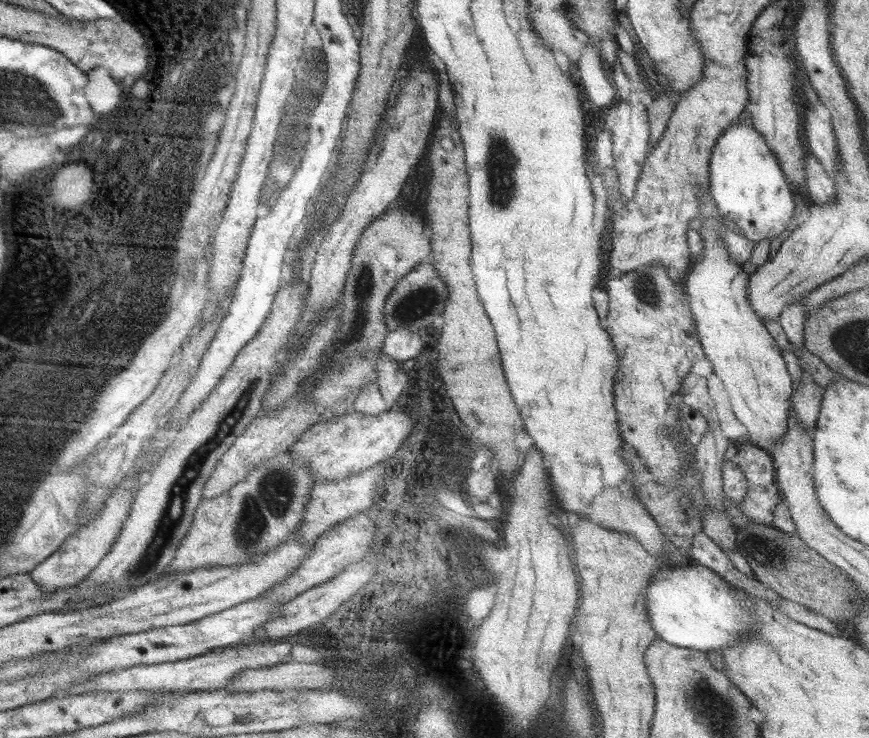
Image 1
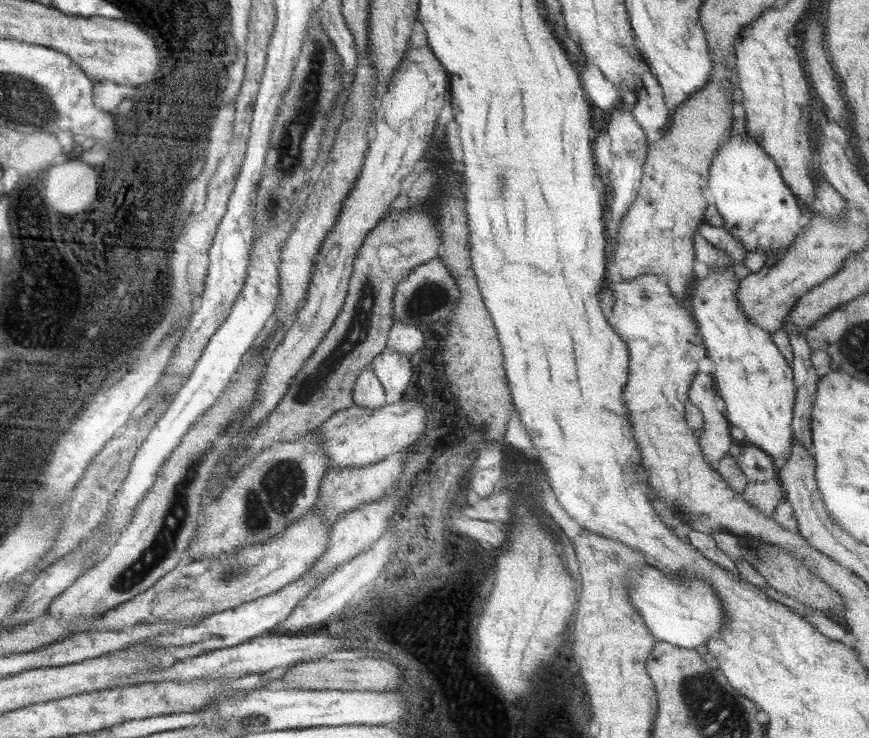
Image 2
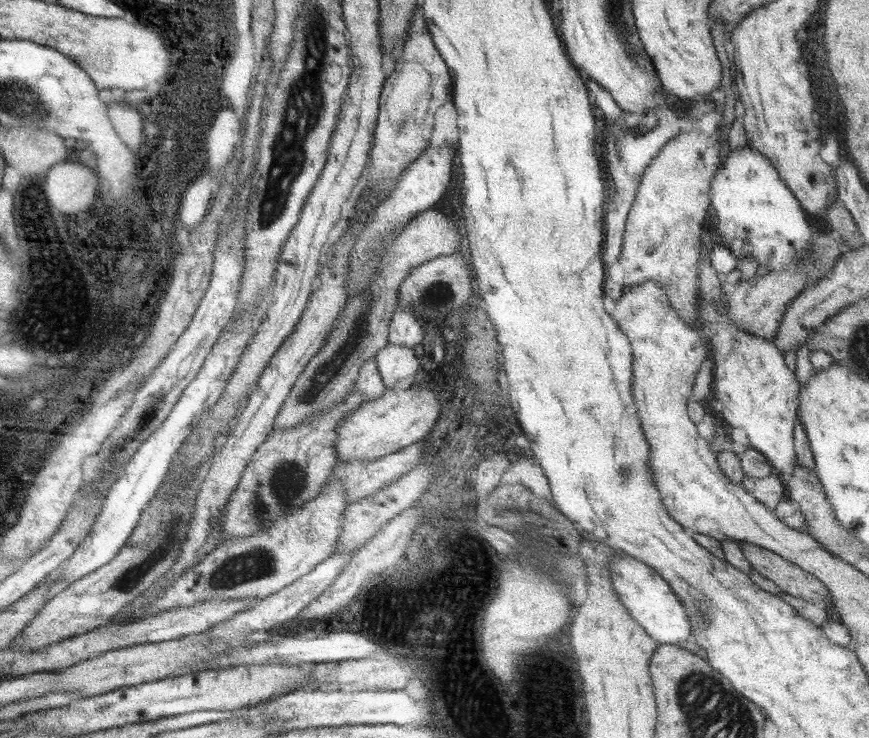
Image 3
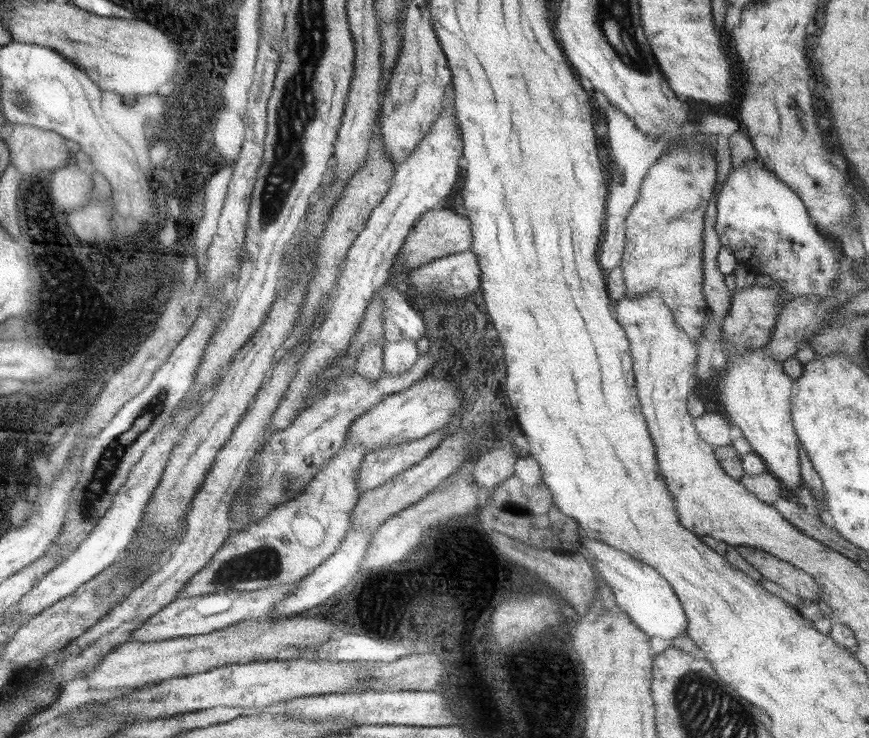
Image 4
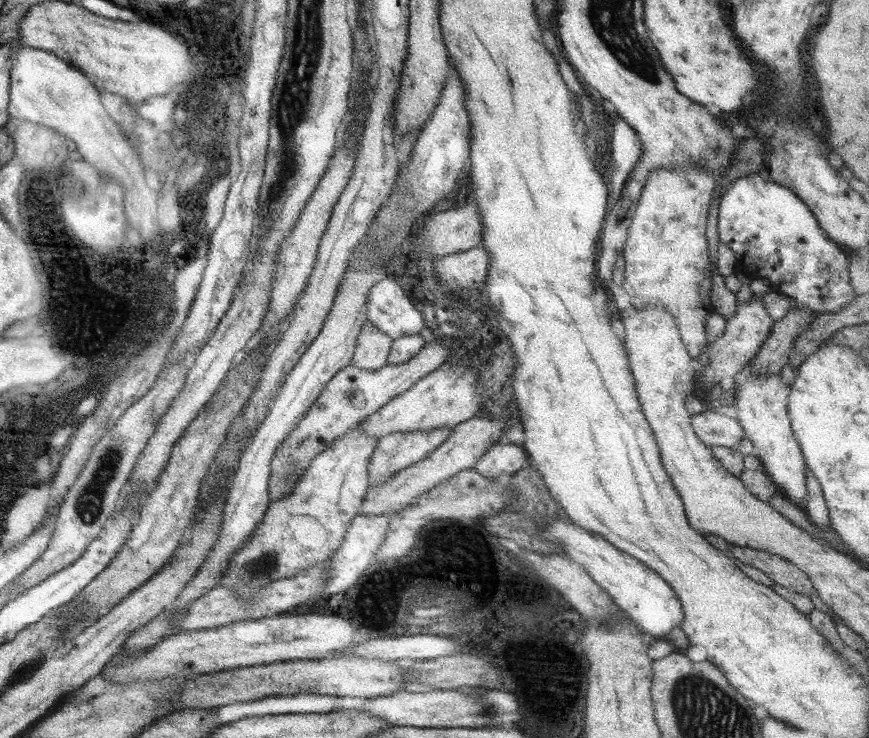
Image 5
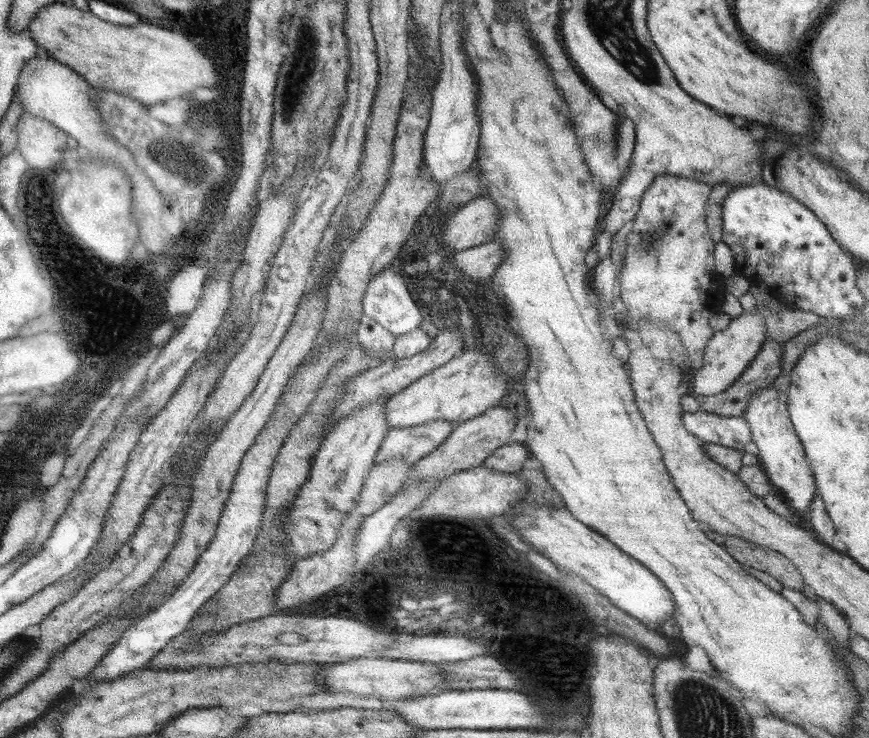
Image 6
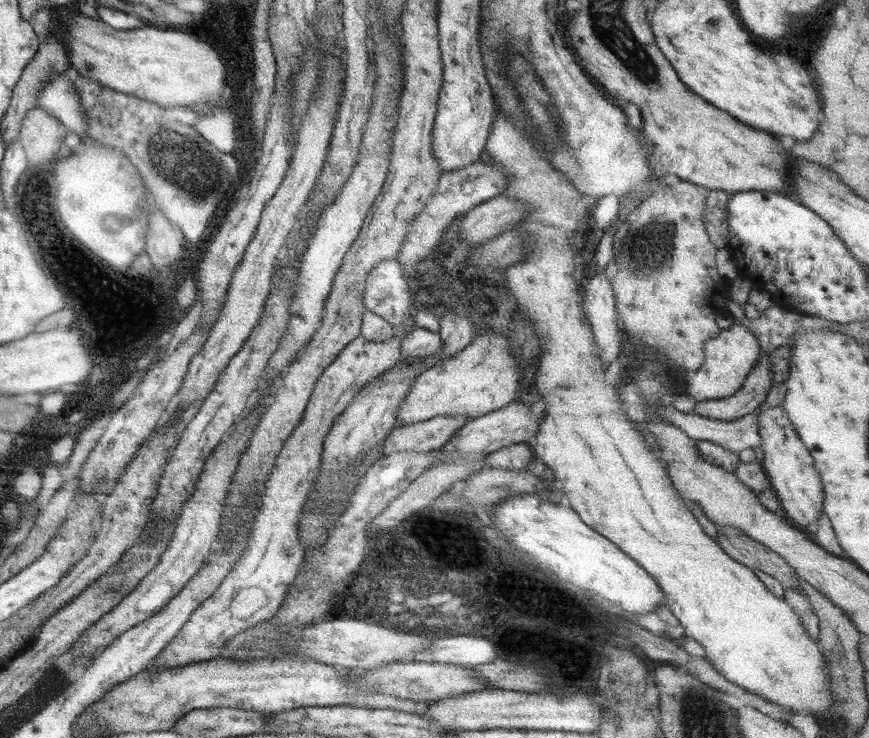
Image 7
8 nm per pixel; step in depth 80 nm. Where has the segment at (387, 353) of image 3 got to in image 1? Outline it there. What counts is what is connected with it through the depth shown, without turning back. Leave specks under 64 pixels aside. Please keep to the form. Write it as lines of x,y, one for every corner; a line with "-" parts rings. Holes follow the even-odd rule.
384,353
377,362
376,383
388,410
393,408
400,394
408,388
408,376
402,371
401,363

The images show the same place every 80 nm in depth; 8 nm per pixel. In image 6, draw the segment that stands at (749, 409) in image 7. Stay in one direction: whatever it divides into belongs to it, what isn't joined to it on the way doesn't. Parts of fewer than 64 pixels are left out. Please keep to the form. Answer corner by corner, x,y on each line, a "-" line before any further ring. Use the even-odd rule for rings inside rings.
768,339
758,356
725,391
712,396
697,395
704,411
724,416
741,416
749,396
773,384
781,374
781,356
784,341

